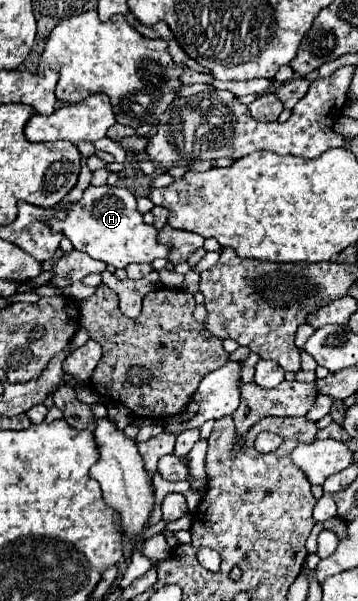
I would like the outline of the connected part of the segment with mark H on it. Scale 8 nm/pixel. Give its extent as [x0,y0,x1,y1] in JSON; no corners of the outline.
[47,186,171,268]

